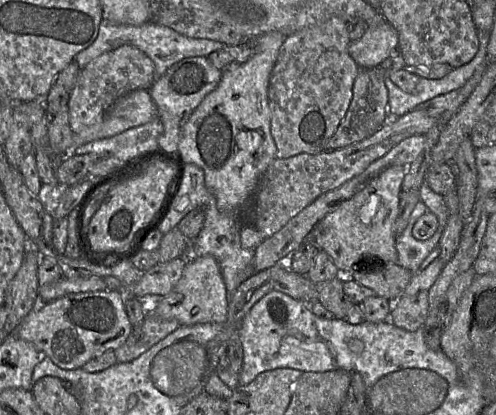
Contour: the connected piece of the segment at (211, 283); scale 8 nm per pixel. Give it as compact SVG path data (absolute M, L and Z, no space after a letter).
M210 255L189 259L181 278L168 294L144 301L148 304L148 315L176 320L179 325L224 324L227 320L229 300L226 285L217 260Z

